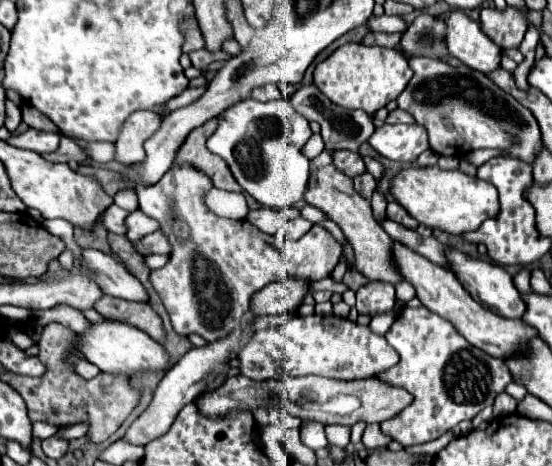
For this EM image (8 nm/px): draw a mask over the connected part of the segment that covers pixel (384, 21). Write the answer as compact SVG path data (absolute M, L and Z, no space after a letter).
M372 16L368 22L372 32L404 32L406 30L406 22L400 16Z

